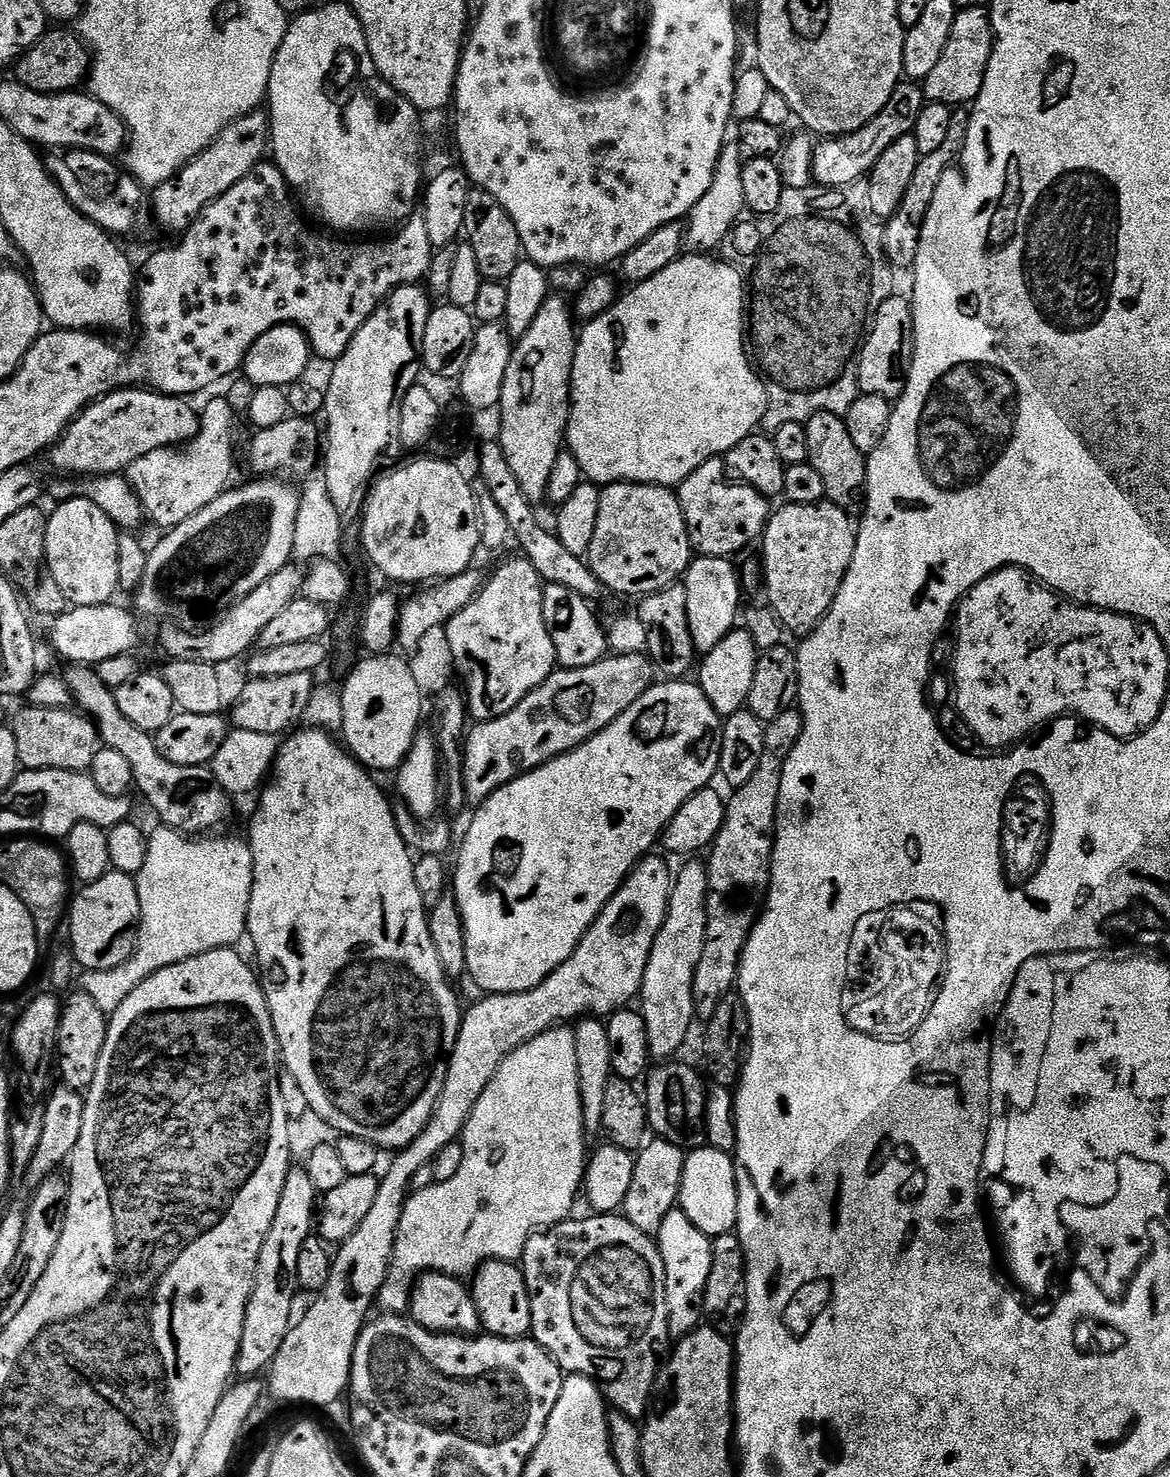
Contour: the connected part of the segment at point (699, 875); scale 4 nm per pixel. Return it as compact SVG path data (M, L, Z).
M692 858L681 872L675 873L672 881L672 893L666 910L666 918L662 922L662 930L658 930L658 938L654 938L654 946L650 950L650 962L646 966L644 981L638 997L638 1011L646 1022L648 1035L648 1051L656 1062L668 1062L672 1056L688 1040L688 1031L696 1020L694 1006L694 970L698 970L698 962L702 959L702 946L706 942L706 906L708 905L708 869L699 859Z

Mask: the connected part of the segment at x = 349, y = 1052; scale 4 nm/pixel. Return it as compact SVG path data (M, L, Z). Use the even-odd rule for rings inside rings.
M324 732L305 733L286 740L276 753L270 779L259 793L260 805L248 828L246 843L252 852L252 893L246 936L249 941L252 939L252 948L256 951L258 979L268 1003L276 1041L280 1043L283 1067L301 1086L309 1109L316 1112L333 1133L362 1138L381 1150L399 1150L410 1146L410 1142L414 1142L414 1138L426 1130L426 1122L430 1122L430 1114L434 1114L438 1094L442 1094L442 1082L446 1082L448 1055L454 1050L454 1042L458 1038L462 1007L452 989L455 987L438 962L434 942L430 942L428 914L422 902L422 894L418 894L418 886L414 883L414 856L402 834L398 834L393 804L388 802L383 790L372 781L373 773L359 763L351 752L339 743L336 745L332 741L335 739Z

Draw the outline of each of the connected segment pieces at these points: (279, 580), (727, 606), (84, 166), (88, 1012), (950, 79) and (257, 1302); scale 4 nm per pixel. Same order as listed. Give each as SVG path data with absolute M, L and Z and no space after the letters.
M289 562L282 570L278 570L278 574L270 574L270 578L266 578L266 582L262 582L262 586L258 586L258 590L254 590L244 600L238 601L227 612L223 613L215 621L216 624L209 632L188 632L192 630L181 630L176 626L168 626L164 632L164 648L169 652L171 659L185 660L186 662L200 662L208 664L218 664L229 660L239 660L245 654L253 651L254 645L259 641L262 630L266 630L266 625L270 623L275 616L282 610L286 610L286 606L290 606L290 602L294 602L301 595L304 587L304 572L295 568L295 563Z
M697 555L682 577L686 590L686 618L690 618L690 638L697 653L705 654L714 650L714 646L737 627L738 617L742 612L742 576L732 563L727 556Z
M52 150L47 155L43 157L44 168L56 179L62 194L66 194L72 205L103 232L121 238L131 232L144 232L148 227L153 227L154 217L146 199L145 185L121 165L120 169L115 159L83 150L72 150L67 154Z
M72 990L63 997L62 1007L60 1009L60 1021L58 1022L58 1034L56 1035L56 1055L54 1057L55 1067L60 1067L60 1076L62 1079L63 1087L73 1088L75 1092L81 1094L87 1093L88 1087L94 1082L94 1074L98 1074L98 1058L102 1058L102 1046L106 1046L106 1034L108 1033L108 1021L110 1019L109 1013L102 1010L102 1006L98 1006L98 1002L94 1002L94 998L90 998L90 994L79 990Z
M987 7L961 9L954 20L941 61L921 85L925 101L951 108L973 103L982 90L993 39L991 11Z
M289 1167L282 1198L278 1198L278 1214L274 1214L270 1234L266 1234L266 1242L262 1242L262 1254L246 1306L246 1322L242 1326L242 1342L236 1359L236 1372L241 1377L256 1378L261 1375L260 1371L271 1369L278 1350L282 1350L282 1342L286 1342L286 1334L294 1323L292 1307L298 1295L298 1253L302 1251L302 1242L313 1235L317 1211L318 1193L314 1190L314 1182L310 1182L307 1167Z

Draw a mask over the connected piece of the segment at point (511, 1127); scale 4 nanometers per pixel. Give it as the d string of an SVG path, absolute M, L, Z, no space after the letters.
M557 1026L548 1029L540 1036L528 1040L518 1050L511 1052L502 1062L502 1066L494 1074L490 1086L478 1098L478 1106L470 1114L470 1118L464 1127L462 1143L464 1153L462 1154L462 1166L458 1174L450 1178L450 1182L441 1184L432 1183L428 1188L420 1191L413 1191L409 1195L407 1204L404 1205L402 1222L396 1231L396 1245L392 1255L392 1265L388 1271L386 1282L380 1288L378 1304L385 1313L404 1314L408 1312L408 1297L412 1295L412 1285L417 1276L422 1272L441 1272L447 1276L457 1278L468 1278L475 1273L481 1264L487 1260L506 1260L516 1262L524 1255L524 1247L531 1236L546 1228L553 1228L556 1224L569 1219L573 1215L572 1207L576 1204L576 1196L581 1195L584 1182L584 1169L586 1167L586 1151L584 1152L584 1115L582 1114L582 1102L580 1101L580 1087L578 1086L578 1058L574 1054L574 1031L568 1026Z

